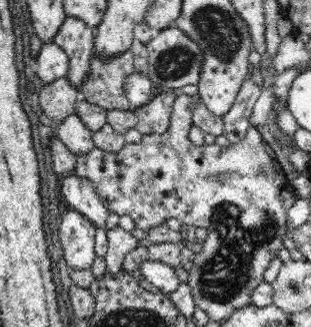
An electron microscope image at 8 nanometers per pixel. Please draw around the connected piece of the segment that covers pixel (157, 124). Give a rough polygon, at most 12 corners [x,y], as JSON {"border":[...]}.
{"border":[[182,89],[164,92],[137,108],[142,135],[165,132]]}

